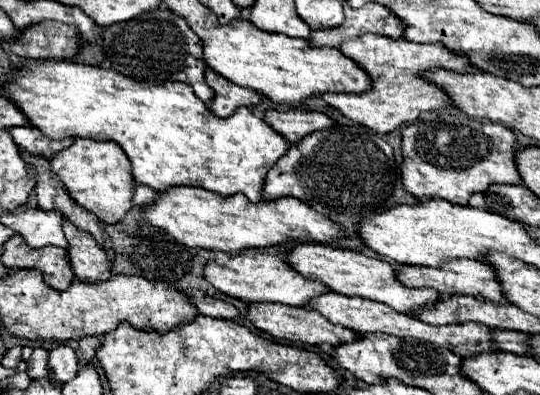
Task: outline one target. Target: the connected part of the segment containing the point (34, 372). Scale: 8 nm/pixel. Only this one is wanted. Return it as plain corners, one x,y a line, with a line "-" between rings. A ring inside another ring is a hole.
36,347
30,361
28,361
28,375
32,379
42,379
48,377
48,351
44,347

